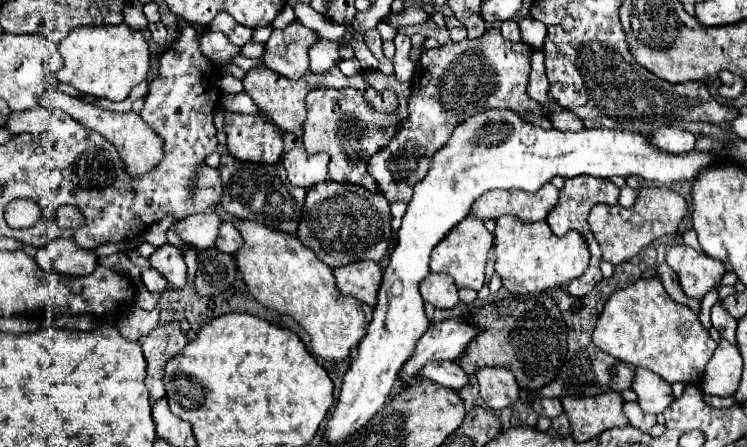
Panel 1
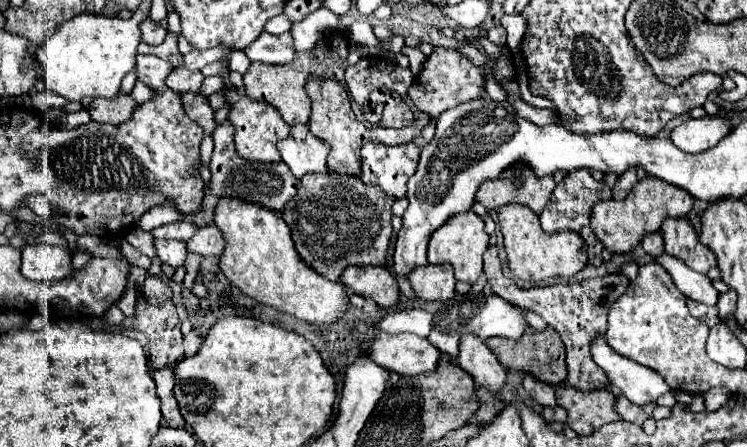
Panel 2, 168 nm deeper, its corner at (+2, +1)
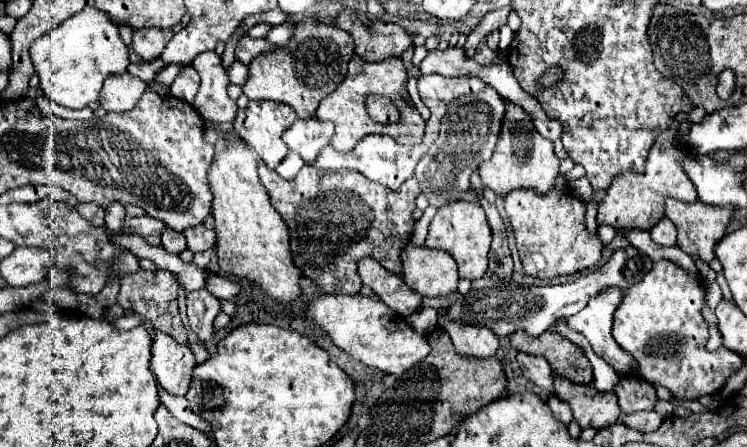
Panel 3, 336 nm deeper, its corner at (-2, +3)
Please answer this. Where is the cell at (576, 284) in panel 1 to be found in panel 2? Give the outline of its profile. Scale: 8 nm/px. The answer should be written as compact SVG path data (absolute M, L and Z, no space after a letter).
M580 169L580 171L572 171L568 173L562 183L556 185L554 193L552 193L552 199L550 203L546 205L546 209L542 211L540 215L540 223L542 223L542 229L546 233L558 233L562 229L572 229L576 231L588 245L588 265L594 265L594 267L600 267L602 265L602 243L594 237L594 233L590 231L590 211L592 207L598 203L598 201L606 201L612 197L612 189L606 185L606 183L600 183L596 181L586 169Z

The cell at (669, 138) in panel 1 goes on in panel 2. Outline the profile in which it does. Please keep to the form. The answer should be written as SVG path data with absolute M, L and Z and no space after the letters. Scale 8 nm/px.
M704 117L704 119L688 119L676 129L672 129L670 139L676 147L686 153L700 153L718 143L728 133L728 123L722 117Z

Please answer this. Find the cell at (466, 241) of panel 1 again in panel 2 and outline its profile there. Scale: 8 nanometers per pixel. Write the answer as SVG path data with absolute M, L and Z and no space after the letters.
M464 211L450 217L450 221L432 235L430 245L428 245L428 263L432 265L450 263L454 267L456 281L474 285L478 277L482 275L482 255L486 247L488 247L488 235L484 231L484 221L474 211Z

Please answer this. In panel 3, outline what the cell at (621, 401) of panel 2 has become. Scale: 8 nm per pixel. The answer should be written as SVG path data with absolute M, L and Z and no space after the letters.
M636 371L626 373L620 377L620 383L614 387L614 393L618 395L622 413L636 413L636 411L650 411L656 405L656 393L654 385L638 377Z

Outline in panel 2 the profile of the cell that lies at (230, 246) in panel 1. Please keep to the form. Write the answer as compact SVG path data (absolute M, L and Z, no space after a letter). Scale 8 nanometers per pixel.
M208 225L204 229L198 229L196 235L186 243L190 251L198 253L198 255L216 255L220 257L224 247L226 247L226 241L222 239L222 231L218 231L216 225Z

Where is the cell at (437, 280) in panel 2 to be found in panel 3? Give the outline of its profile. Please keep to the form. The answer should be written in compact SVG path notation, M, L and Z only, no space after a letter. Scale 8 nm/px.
M406 245L400 253L402 275L410 289L424 297L438 297L456 291L458 267L456 261L440 249Z

